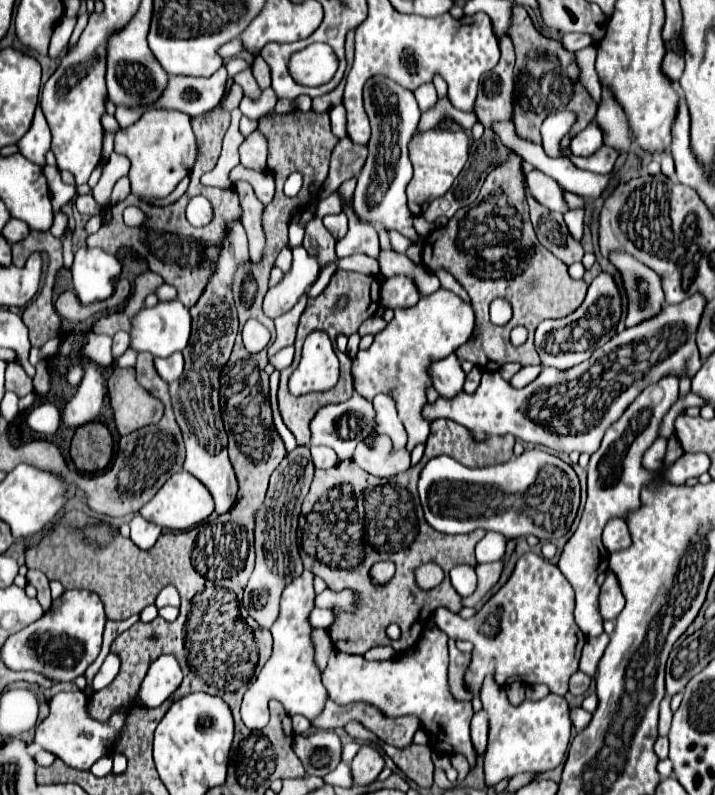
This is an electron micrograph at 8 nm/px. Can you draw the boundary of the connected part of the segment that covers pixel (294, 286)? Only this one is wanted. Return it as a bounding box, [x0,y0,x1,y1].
[264,249,320,319]

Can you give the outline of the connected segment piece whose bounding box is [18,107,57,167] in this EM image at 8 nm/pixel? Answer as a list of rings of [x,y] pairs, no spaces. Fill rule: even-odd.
[[[38,107],[30,131],[24,135],[24,139],[20,139],[20,145],[18,145],[20,153],[40,167],[46,167],[46,164],[56,167],[56,158],[50,150],[50,141],[52,141],[52,135],[50,135],[48,123]]]

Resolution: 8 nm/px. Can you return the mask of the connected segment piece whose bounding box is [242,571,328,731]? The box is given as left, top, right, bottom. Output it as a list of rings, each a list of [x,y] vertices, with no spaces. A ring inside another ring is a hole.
[[[304,571],[300,577],[296,577],[282,593],[280,601],[280,617],[272,625],[272,637],[274,637],[274,651],[264,669],[258,673],[254,683],[244,693],[242,701],[242,721],[250,729],[264,729],[268,723],[268,701],[274,697],[296,697],[296,687],[300,687],[300,715],[314,721],[326,705],[326,689],[320,681],[320,669],[314,659],[314,641],[310,625],[310,613],[314,609],[314,575],[310,571]],[[290,681],[290,687],[286,685]]]

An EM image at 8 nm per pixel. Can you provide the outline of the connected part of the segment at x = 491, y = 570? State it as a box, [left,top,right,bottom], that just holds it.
[462,563,502,607]

